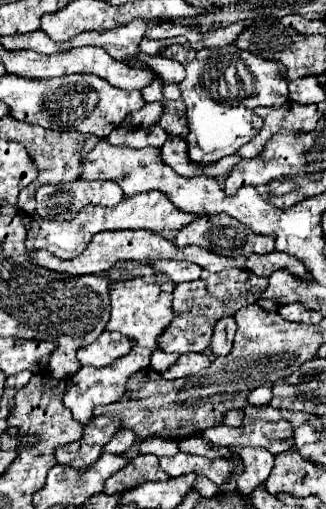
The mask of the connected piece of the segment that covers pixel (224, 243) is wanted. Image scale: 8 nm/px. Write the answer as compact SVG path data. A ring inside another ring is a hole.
M214 214L214 216L202 216L198 220L194 220L192 224L180 228L172 240L174 246L202 246L206 250L212 250L214 254L222 254L222 256L240 256L240 254L268 254L274 250L274 242L272 238L264 238L258 234L252 234L252 230L248 230L246 226L242 226L240 222L236 222L232 216L228 214Z

